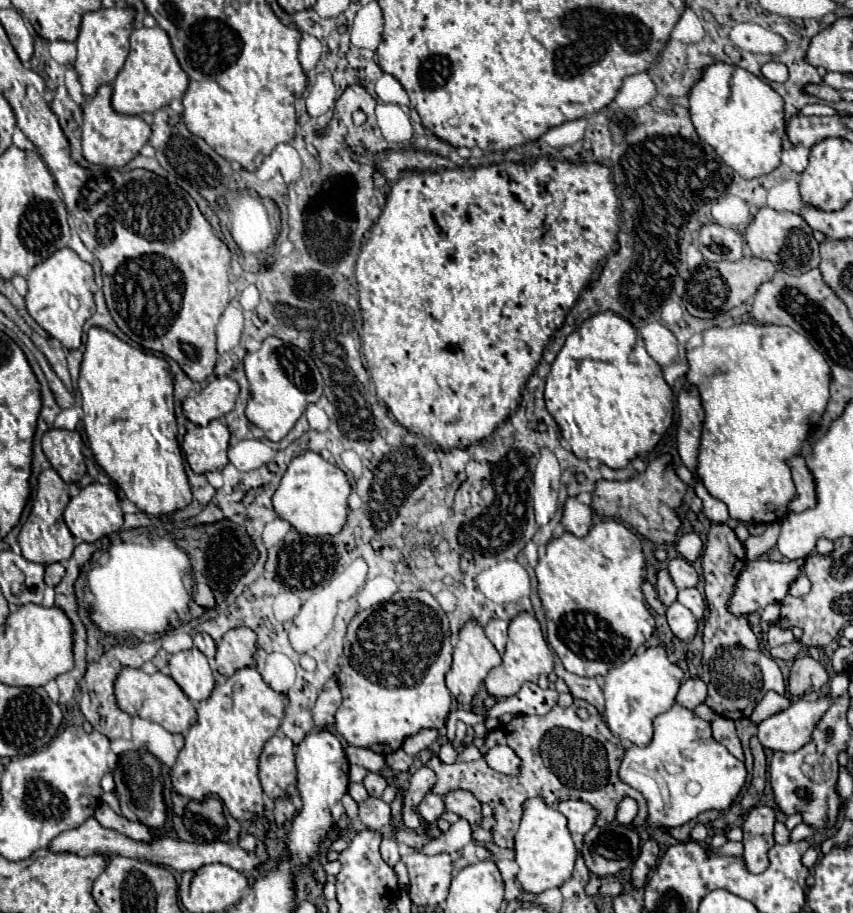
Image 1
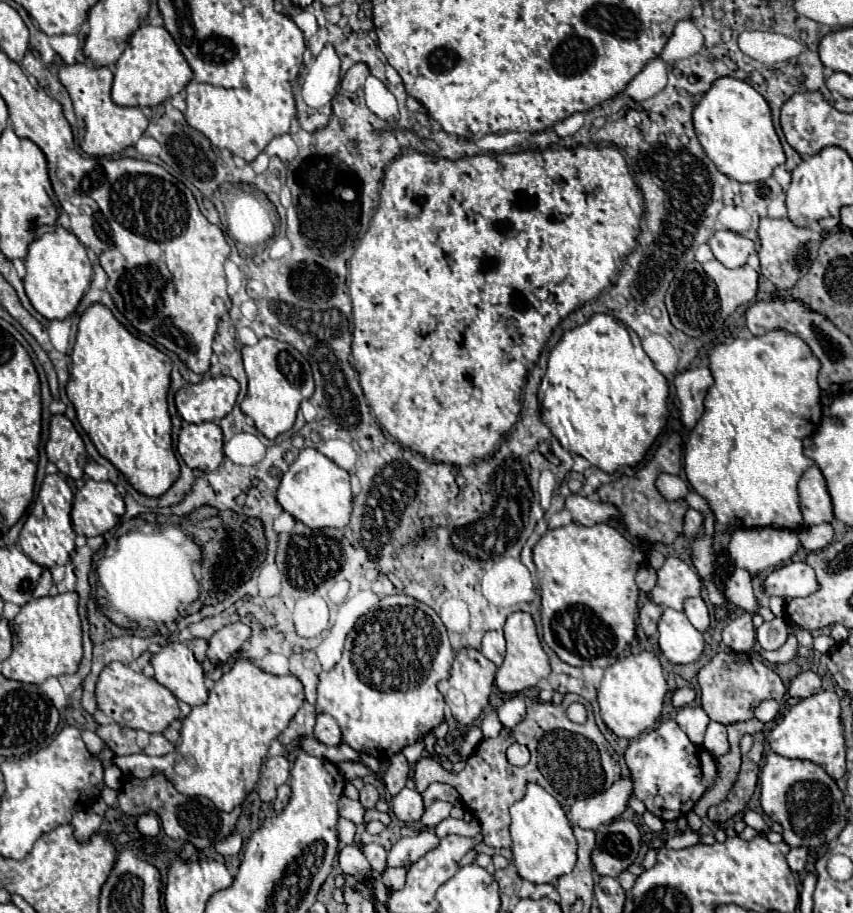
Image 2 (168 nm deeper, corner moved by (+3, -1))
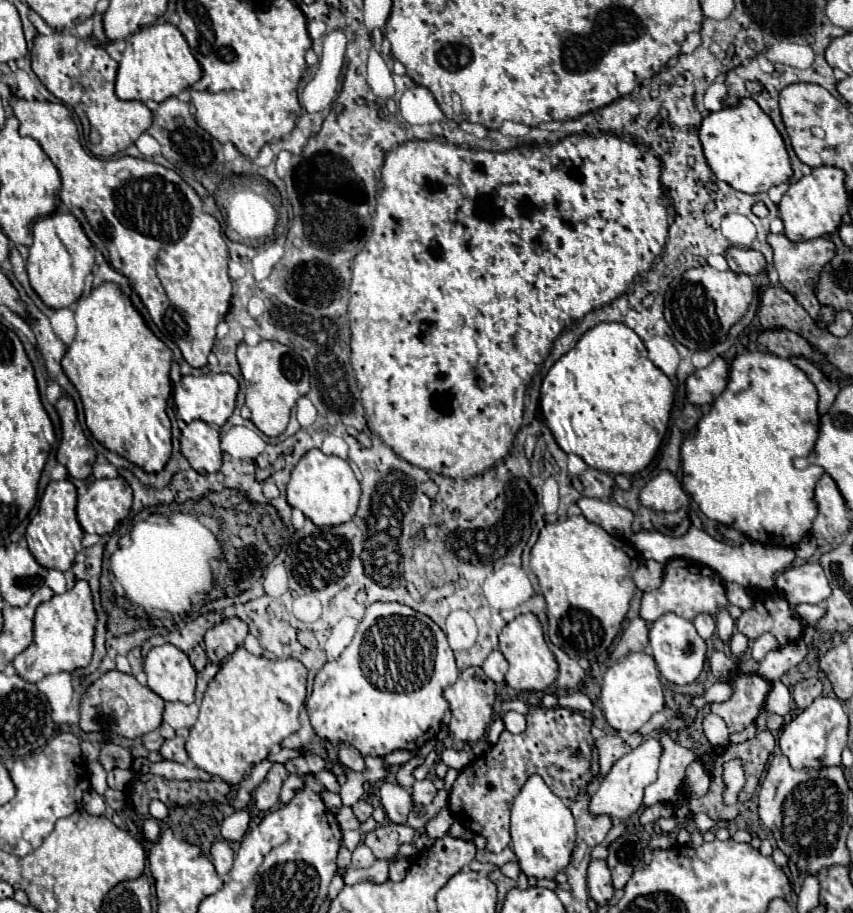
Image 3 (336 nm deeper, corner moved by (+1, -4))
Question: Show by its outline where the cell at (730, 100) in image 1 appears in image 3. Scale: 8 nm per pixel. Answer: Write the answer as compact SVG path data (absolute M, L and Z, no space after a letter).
M743 98L735 108L723 108L719 112L711 112L699 130L699 140L703 144L705 160L711 172L731 188L745 194L767 192L771 186L779 186L789 182L793 176L789 154L785 150L785 142L763 110L759 110L757 102L751 98Z

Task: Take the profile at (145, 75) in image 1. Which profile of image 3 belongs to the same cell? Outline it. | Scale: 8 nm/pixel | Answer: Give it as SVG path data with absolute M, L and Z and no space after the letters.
M169 22L143 26L125 40L123 58L117 70L117 96L121 100L155 100L163 102L191 88L203 76L201 64L195 60L181 30Z

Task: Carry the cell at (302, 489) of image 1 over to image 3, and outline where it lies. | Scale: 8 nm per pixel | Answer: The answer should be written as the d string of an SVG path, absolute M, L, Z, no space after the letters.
M309 450L293 468L287 484L287 502L293 508L299 508L317 526L337 526L349 522L357 512L359 496L361 484L355 478L349 462L339 456L327 456L321 450Z

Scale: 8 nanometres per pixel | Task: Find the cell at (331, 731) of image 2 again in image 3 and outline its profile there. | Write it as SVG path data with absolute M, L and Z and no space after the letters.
M335 746L335 748L339 752L339 760L347 768L351 768L355 772L363 772L365 770L365 760L363 760L363 756L353 746Z

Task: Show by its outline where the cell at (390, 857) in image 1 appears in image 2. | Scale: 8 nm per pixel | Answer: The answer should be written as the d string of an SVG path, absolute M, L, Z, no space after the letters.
M377 843L365 845L365 847L363 847L363 855L365 855L367 861L371 863L371 869L373 869L373 871L381 873L381 871L387 869L387 867L385 867L385 863L387 863L387 851L385 851L381 845L377 845Z

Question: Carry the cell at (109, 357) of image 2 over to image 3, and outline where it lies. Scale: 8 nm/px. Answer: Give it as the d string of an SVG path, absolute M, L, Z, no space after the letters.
M103 282L95 286L89 296L81 296L75 302L75 324L77 334L73 342L67 346L61 364L69 380L79 390L87 428L105 448L131 460L145 472L163 470L171 456L171 422L165 412L167 398L171 394L169 346L153 334L145 318L131 304L129 296L123 294L119 284L115 282Z

